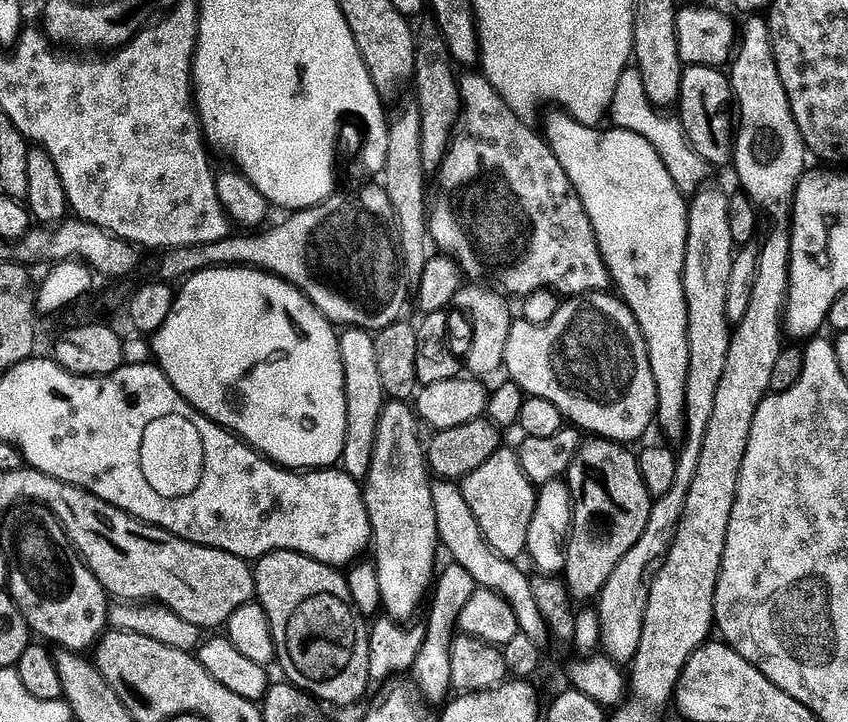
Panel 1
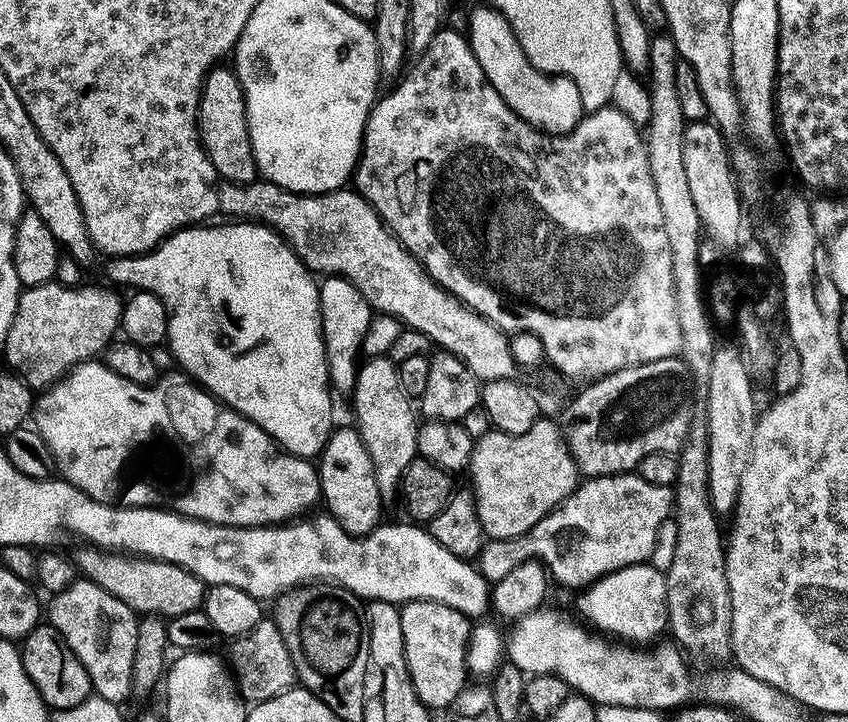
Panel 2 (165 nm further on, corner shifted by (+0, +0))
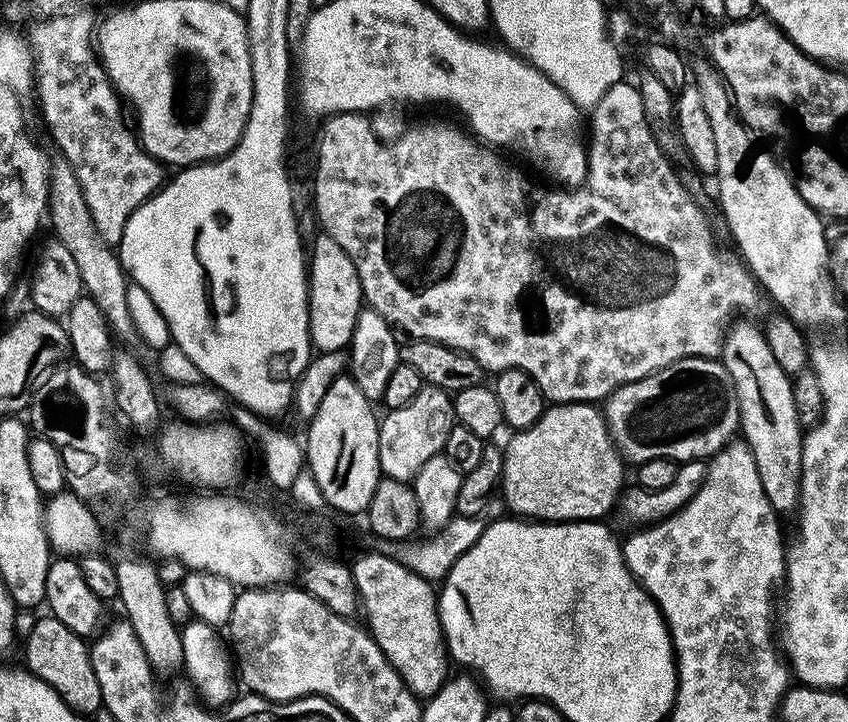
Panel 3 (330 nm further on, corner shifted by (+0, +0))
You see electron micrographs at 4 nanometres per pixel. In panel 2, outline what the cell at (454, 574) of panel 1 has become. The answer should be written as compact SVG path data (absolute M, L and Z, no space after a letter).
M639 474L623 476L593 476L585 479L576 493L569 500L563 500L538 526L531 532L509 540L492 540L485 543L478 557L478 567L489 582L505 580L518 566L529 562L539 562L564 588L583 590L591 587L604 576L614 574L618 570L633 568L639 564L647 564L656 552L656 543L660 540L660 531L664 523L671 521L676 507L676 494L666 486L650 486Z

